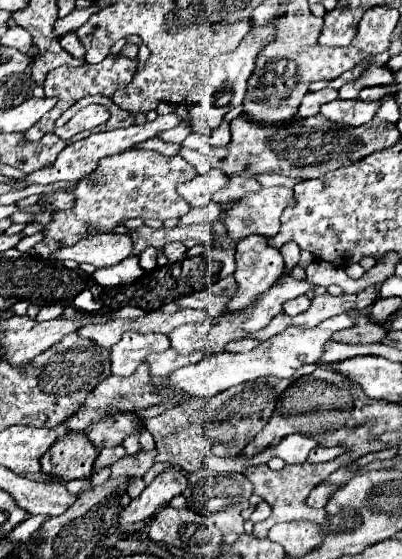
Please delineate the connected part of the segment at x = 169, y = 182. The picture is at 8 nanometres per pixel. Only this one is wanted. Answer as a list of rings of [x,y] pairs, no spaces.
[[[133,148],[103,158],[93,174],[77,182],[75,206],[71,210],[57,210],[51,214],[53,222],[45,226],[45,240],[35,246],[35,253],[48,260],[51,257],[51,250],[71,246],[95,232],[109,232],[119,222],[125,222],[129,218],[141,220],[181,218],[191,210],[191,206],[187,206],[187,202],[179,198],[177,186],[193,180],[195,176],[197,176],[195,168],[181,156],[163,156],[151,150]]]

